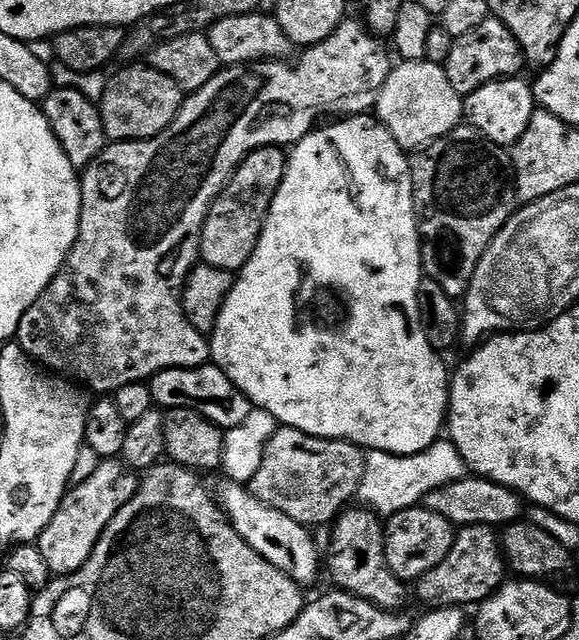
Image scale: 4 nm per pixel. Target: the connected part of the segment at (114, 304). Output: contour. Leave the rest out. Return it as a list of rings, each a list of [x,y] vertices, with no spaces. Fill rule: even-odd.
[[[353,17],[347,18],[341,25],[339,25],[339,27],[337,27],[337,29],[334,30],[332,37],[328,37],[320,45],[305,48],[305,50],[299,54],[302,56],[299,57],[298,64],[296,64],[295,67],[289,67],[289,62],[286,61],[263,61],[261,63],[252,63],[249,65],[227,66],[225,69],[219,70],[218,75],[216,77],[212,77],[212,81],[208,81],[208,85],[204,85],[198,91],[189,92],[189,94],[183,98],[180,113],[174,118],[172,125],[168,125],[168,129],[164,129],[164,133],[160,133],[154,139],[135,139],[128,143],[119,143],[114,141],[106,146],[100,153],[98,160],[96,160],[95,163],[91,163],[90,166],[85,168],[80,175],[80,182],[82,184],[82,212],[80,213],[80,225],[78,226],[78,236],[74,242],[74,248],[70,250],[70,255],[66,259],[66,264],[56,273],[56,277],[50,282],[48,289],[44,289],[44,293],[40,293],[40,297],[32,305],[32,309],[28,309],[28,313],[24,313],[24,317],[18,326],[16,341],[22,347],[22,351],[26,354],[26,356],[51,373],[57,373],[59,376],[65,377],[73,381],[75,384],[81,385],[83,388],[91,387],[92,390],[98,391],[94,393],[113,393],[120,390],[120,388],[124,385],[132,385],[133,383],[149,381],[153,379],[154,376],[159,375],[160,372],[167,371],[168,369],[176,369],[177,367],[180,369],[192,369],[193,367],[207,366],[212,359],[210,354],[210,345],[207,336],[201,335],[201,333],[196,329],[192,329],[192,325],[188,321],[188,317],[184,317],[184,309],[182,308],[182,286],[185,285],[186,279],[190,275],[190,270],[192,270],[199,262],[204,221],[208,217],[210,207],[213,205],[215,197],[224,189],[224,185],[230,180],[231,173],[233,173],[233,171],[235,171],[237,167],[239,167],[240,164],[255,151],[255,149],[264,149],[265,147],[281,147],[283,149],[289,148],[291,145],[299,143],[305,135],[309,135],[311,131],[315,130],[317,123],[314,122],[316,122],[317,119],[324,118],[325,115],[334,115],[330,117],[349,117],[351,115],[364,115],[373,112],[378,105],[378,94],[380,93],[380,89],[384,89],[384,81],[388,81],[388,77],[390,76],[392,70],[392,62],[390,63],[391,52],[388,50],[388,47],[388,52],[386,52],[386,47],[382,43],[385,42],[383,42],[381,38],[375,37],[370,28],[366,26],[365,22],[358,20],[357,23]]]

